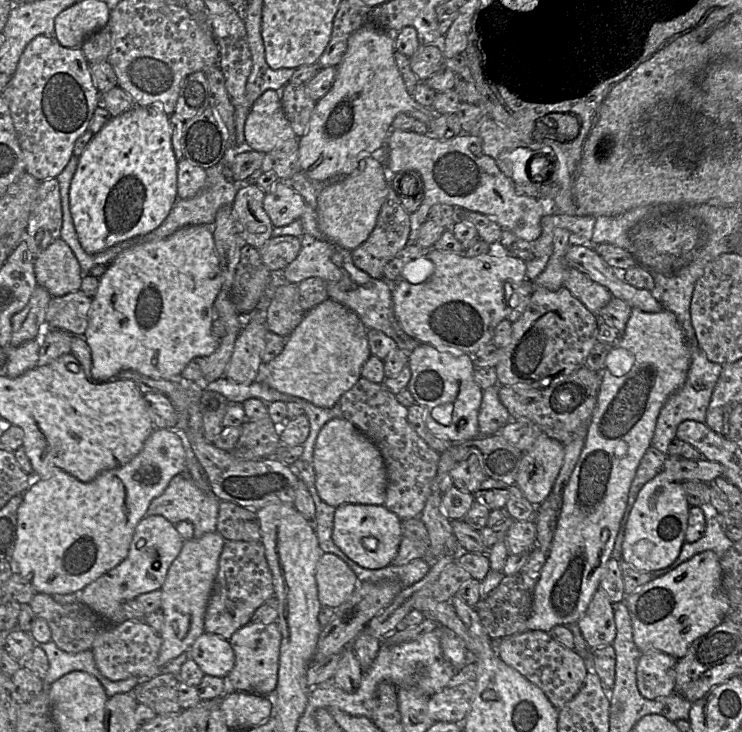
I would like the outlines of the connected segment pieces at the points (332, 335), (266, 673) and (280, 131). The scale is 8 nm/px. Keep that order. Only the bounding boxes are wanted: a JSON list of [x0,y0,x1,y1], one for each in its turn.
[[256,299,371,408],[226,621,281,696],[244,89,297,153]]

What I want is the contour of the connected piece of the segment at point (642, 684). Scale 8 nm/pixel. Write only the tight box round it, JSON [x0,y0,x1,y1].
[636,653,677,700]

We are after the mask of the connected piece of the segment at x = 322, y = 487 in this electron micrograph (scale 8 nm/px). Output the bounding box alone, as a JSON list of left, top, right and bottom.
[314,418,387,506]

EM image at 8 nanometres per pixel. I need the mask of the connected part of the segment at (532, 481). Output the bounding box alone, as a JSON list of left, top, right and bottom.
[515,433,565,505]

